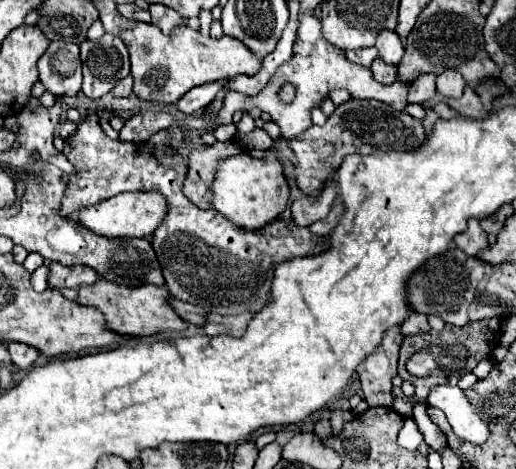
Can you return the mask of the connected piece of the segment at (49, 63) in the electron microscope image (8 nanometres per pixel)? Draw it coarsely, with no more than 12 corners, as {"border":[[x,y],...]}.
{"border":[[52,41],[38,61],[52,95],[82,87],[80,47]]}

